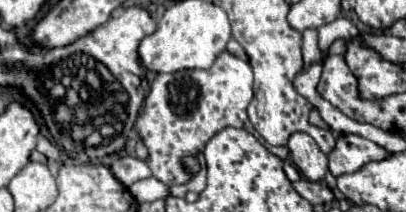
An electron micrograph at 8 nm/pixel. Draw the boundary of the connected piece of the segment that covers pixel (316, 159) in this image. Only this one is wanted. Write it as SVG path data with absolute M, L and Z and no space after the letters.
M296 131L288 139L290 159L294 167L306 177L308 181L322 181L328 171L328 157L320 151L316 141L302 131Z

